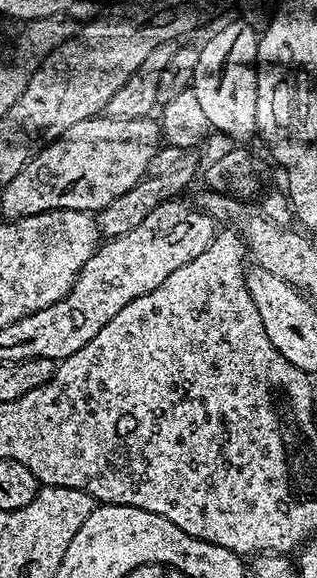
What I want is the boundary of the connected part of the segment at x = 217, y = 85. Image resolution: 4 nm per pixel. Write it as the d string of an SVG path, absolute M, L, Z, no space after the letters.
M248 22L221 27L206 43L200 44L199 65L195 65L192 91L199 97L210 128L233 139L257 135L257 40L258 32Z

